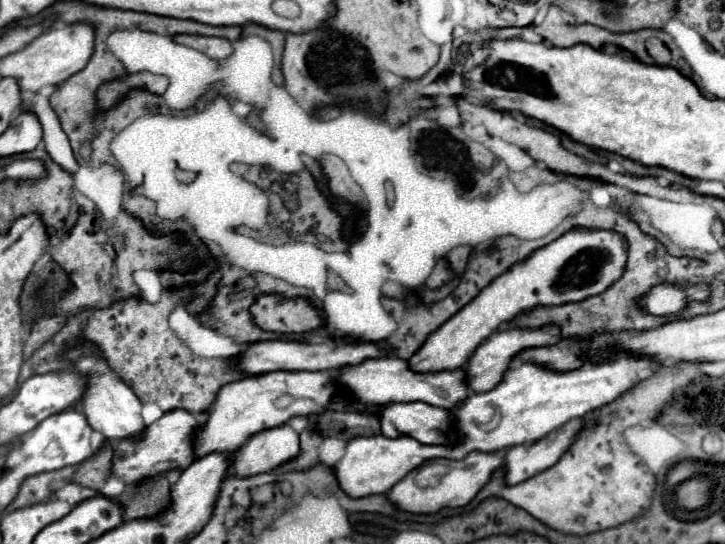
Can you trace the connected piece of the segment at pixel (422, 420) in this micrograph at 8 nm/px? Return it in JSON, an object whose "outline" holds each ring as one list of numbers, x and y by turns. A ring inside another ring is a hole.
{"outline":[[424,402,382,406,380,422,382,434,388,438,412,436,422,444,448,444,456,440,450,428,452,412]]}

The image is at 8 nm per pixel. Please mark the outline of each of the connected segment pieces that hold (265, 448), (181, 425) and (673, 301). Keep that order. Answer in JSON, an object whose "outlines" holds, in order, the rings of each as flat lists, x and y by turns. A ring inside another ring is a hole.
{"outlines":[[[288,424,262,430,248,438,248,442,234,454,228,476,246,478,260,472,272,472,282,462,294,458,300,450,298,432]],[[186,410,166,412,160,420,144,428,140,436,124,438,116,444,112,456,112,476,122,482,138,482,144,478,156,478,170,470,184,470,194,462,192,456,192,436,194,428,200,424,200,418]],[[662,284,654,286,642,300,640,306,644,306,650,314,656,316,672,316,678,314,690,300,706,300,708,298,708,288,704,284,700,286,690,286,690,288,680,288,678,284]]]}

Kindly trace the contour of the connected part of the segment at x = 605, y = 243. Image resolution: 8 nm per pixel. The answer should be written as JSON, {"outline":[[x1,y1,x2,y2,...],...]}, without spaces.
{"outline":[[574,228,548,246,536,250,528,260,514,264,506,274,498,276,470,304,456,312,452,320,446,320,436,332,432,332,432,336,424,342,424,348,408,360,408,366,412,372,444,372,462,368,480,342,494,334,500,326,508,324,516,314,532,310,540,304,556,306,596,296,622,276,624,264,626,242,620,234]]}

